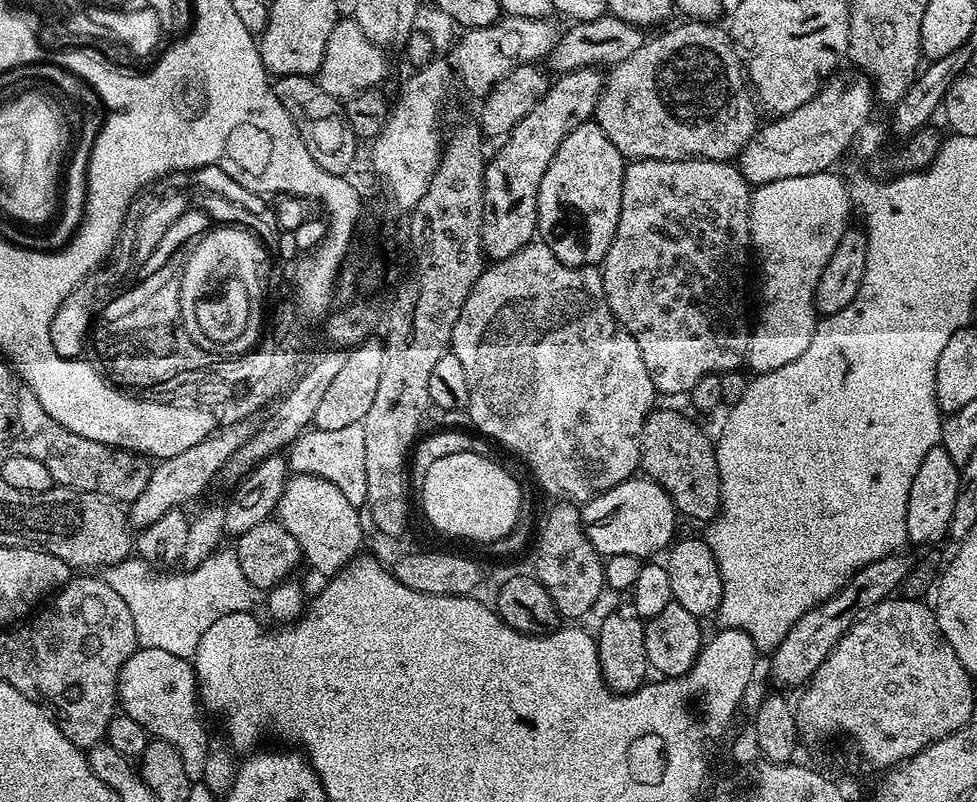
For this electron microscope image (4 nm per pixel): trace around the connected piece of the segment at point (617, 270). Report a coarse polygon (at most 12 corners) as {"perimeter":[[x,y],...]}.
{"perimeter":[[634,160],[602,265],[657,393],[748,359],[753,189]]}

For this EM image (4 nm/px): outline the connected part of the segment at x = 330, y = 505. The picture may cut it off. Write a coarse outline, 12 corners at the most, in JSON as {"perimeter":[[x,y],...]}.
{"perimeter":[[293,473],[275,519],[331,578],[364,544],[361,509],[316,475]]}

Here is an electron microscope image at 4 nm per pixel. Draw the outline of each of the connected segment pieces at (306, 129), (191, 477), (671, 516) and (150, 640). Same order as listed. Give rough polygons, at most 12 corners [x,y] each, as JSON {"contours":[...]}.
{"contours":[[[281,76],[278,102],[314,162],[351,173],[358,137],[312,76]],[[255,419],[159,461],[127,509],[139,530],[211,486]],[[633,478],[582,508],[601,557],[652,558],[677,539],[670,494]],[[221,547],[155,576],[129,558],[102,578],[141,648],[191,661],[211,624],[247,612],[254,589]]]}

